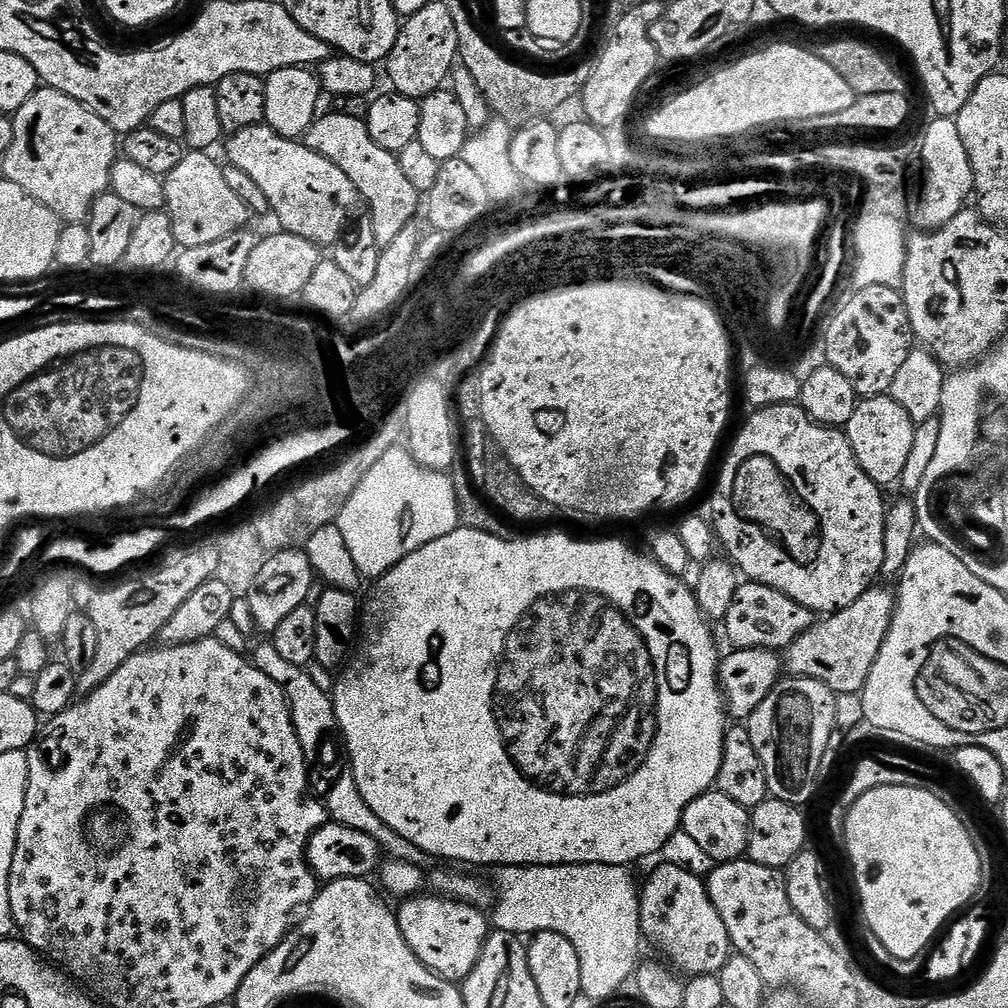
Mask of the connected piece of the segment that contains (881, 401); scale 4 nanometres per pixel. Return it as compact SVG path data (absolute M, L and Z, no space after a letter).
M890 394L870 396L857 403L846 425L846 435L854 450L854 458L858 458L858 466L866 470L873 482L887 486L899 481L902 469L906 467L906 458L910 458L910 450L914 446L916 425Z

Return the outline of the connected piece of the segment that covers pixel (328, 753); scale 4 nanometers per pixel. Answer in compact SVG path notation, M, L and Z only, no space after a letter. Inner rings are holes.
M264 642L256 650L253 649L252 661L256 668L262 670L268 678L278 682L283 690L291 710L291 718L294 722L295 732L298 734L299 742L302 743L304 756L310 762L316 761L322 757L326 762L332 762L341 759L341 735L339 733L339 724L337 714L333 708L331 695L320 690L312 680L310 673L305 668L295 666L292 662L282 657L278 650L274 649L271 642Z

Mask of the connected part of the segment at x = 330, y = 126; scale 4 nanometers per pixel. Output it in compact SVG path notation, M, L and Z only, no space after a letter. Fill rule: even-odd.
M332 112L329 116L317 115L306 133L306 143L318 154L330 158L330 162L334 162L334 166L338 166L338 170L342 170L342 174L346 174L346 178L350 178L350 182L354 182L357 197L363 203L364 200L368 203L369 213L367 212L367 215L374 226L374 238L378 238L380 248L390 246L390 242L394 242L394 238L398 238L398 233L406 230L406 226L417 219L416 212L418 216L418 209L422 204L421 193L416 192L414 186L410 186L410 181L402 175L402 166L397 153L382 150L382 146L378 146L378 142L374 142L374 138L370 138L368 125L361 117L359 120L358 117L347 116L344 112Z

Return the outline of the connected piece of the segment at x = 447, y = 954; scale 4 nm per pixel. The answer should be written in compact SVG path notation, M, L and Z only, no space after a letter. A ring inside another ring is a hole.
M421 894L405 899L401 908L396 912L396 921L400 923L400 929L408 944L414 950L414 954L434 974L438 974L444 980L463 982L474 970L478 958L482 954L484 944L490 935L490 920L484 916L479 907L474 904L463 904L461 900L449 900L448 897L439 894Z

